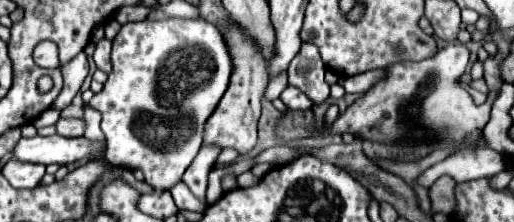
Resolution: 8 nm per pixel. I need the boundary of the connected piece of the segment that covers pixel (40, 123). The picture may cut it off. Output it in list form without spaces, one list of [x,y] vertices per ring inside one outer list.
[[[49,108],[34,120],[33,125],[35,126],[36,129],[55,125],[59,117],[60,117],[59,110]]]

